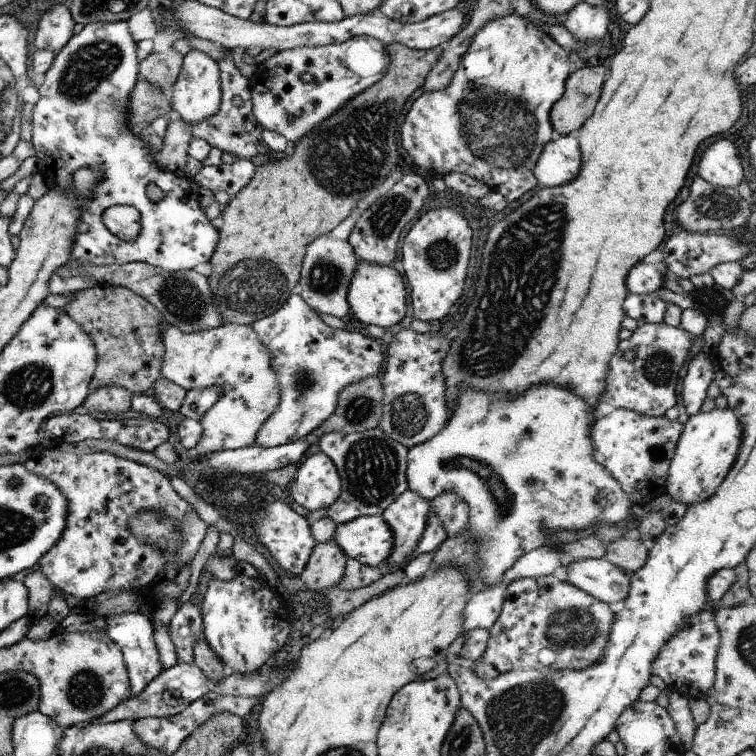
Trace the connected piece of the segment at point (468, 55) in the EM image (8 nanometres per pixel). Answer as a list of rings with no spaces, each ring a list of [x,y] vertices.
[[[510,11],[508,15],[496,18],[491,22],[485,23],[473,35],[472,43],[462,58],[461,66],[454,72],[452,81],[446,84],[445,88],[440,91],[424,91],[412,106],[410,112],[403,118],[404,123],[400,129],[400,146],[406,149],[409,159],[428,179],[442,178],[452,172],[470,175],[484,184],[488,185],[493,192],[499,193],[506,201],[518,200],[526,192],[530,192],[536,186],[536,178],[532,174],[532,168],[536,166],[544,146],[552,141],[552,132],[554,128],[551,124],[550,112],[552,106],[562,97],[565,92],[565,85],[571,76],[573,67],[573,57],[567,49],[557,44],[538,23],[529,21],[527,17],[515,14]]]

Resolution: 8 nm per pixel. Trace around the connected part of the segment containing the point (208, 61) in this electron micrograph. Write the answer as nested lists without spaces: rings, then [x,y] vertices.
[[[192,49],[183,58],[180,75],[172,88],[171,110],[177,112],[186,125],[194,126],[204,119],[211,118],[220,109],[222,99],[219,64],[209,55]]]

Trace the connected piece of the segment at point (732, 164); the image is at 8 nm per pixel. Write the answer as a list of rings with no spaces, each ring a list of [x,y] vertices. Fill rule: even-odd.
[[[730,140],[714,142],[698,164],[698,174],[711,186],[738,190],[745,179],[736,146]]]

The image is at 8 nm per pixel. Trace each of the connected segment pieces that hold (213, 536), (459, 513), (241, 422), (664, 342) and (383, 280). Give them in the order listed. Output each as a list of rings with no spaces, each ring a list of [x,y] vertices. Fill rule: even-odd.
[[[214,525],[207,526],[206,536],[200,545],[195,558],[190,564],[190,579],[185,592],[180,596],[176,602],[176,608],[181,608],[183,604],[188,602],[193,594],[196,592],[196,588],[199,584],[201,571],[206,564],[208,558],[217,550],[219,542],[219,532]]]
[[[445,493],[431,500],[431,508],[448,537],[457,536],[467,528],[467,505],[455,495]]]
[[[224,323],[222,327],[206,330],[203,332],[194,332],[194,333],[182,333],[178,328],[172,327],[169,324],[169,330],[166,333],[162,333],[161,342],[165,347],[165,354],[163,355],[163,360],[161,363],[161,378],[172,382],[173,384],[183,387],[187,392],[191,389],[202,389],[211,385],[220,385],[223,387],[224,393],[222,397],[214,404],[213,408],[208,410],[208,413],[200,420],[204,435],[202,436],[200,444],[195,448],[198,451],[198,457],[200,455],[206,455],[215,451],[220,450],[237,450],[245,447],[252,447],[257,440],[258,432],[262,429],[264,422],[274,413],[274,410],[278,407],[279,404],[279,387],[277,382],[277,375],[273,372],[271,368],[271,357],[269,351],[266,351],[266,348],[262,345],[262,342],[257,338],[255,331],[251,328],[250,325],[238,325],[235,323]]]
[[[665,322],[638,326],[628,340],[618,344],[617,352],[609,363],[606,391],[600,402],[606,402],[615,409],[629,409],[650,417],[664,416],[676,405],[677,379],[688,358],[692,339],[693,336],[681,326],[673,328]],[[628,350],[634,352],[634,360],[624,358]]]
[[[359,262],[348,290],[352,317],[366,325],[388,330],[402,321],[408,312],[408,292],[402,276],[390,265]]]

